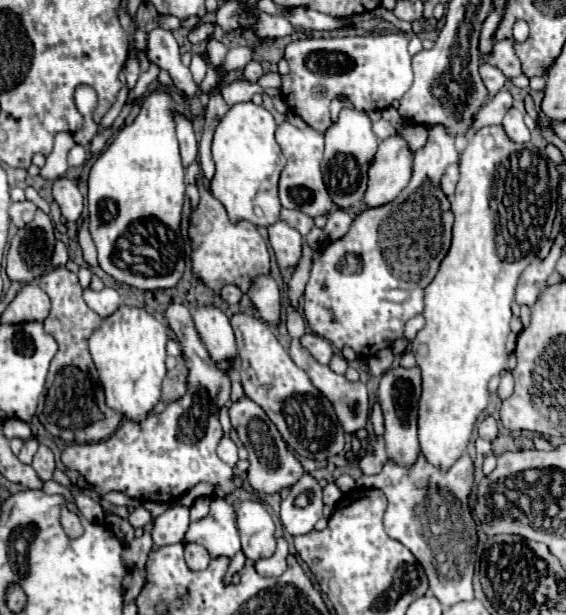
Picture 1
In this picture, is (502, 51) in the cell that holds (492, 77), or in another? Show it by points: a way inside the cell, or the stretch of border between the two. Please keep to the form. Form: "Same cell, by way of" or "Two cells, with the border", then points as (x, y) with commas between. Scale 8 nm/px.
Two cells, with the border (482, 62), (486, 62), (487, 64), (494, 66), (495, 68), (499, 68), (499, 70), (503, 72), (503, 74), (509, 79), (509, 81)

